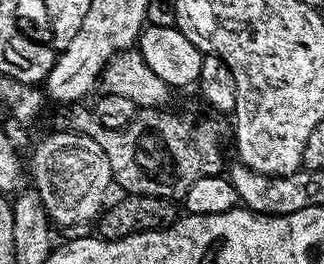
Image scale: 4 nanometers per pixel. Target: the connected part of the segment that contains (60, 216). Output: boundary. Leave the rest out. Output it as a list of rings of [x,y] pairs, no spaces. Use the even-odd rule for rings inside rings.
[[[59,133],[37,144],[32,154],[31,185],[53,223],[76,226],[79,222],[90,221],[92,217],[93,221],[101,213],[108,186],[113,185],[112,169],[110,160],[106,160],[106,152],[102,152],[94,140],[84,134]]]

